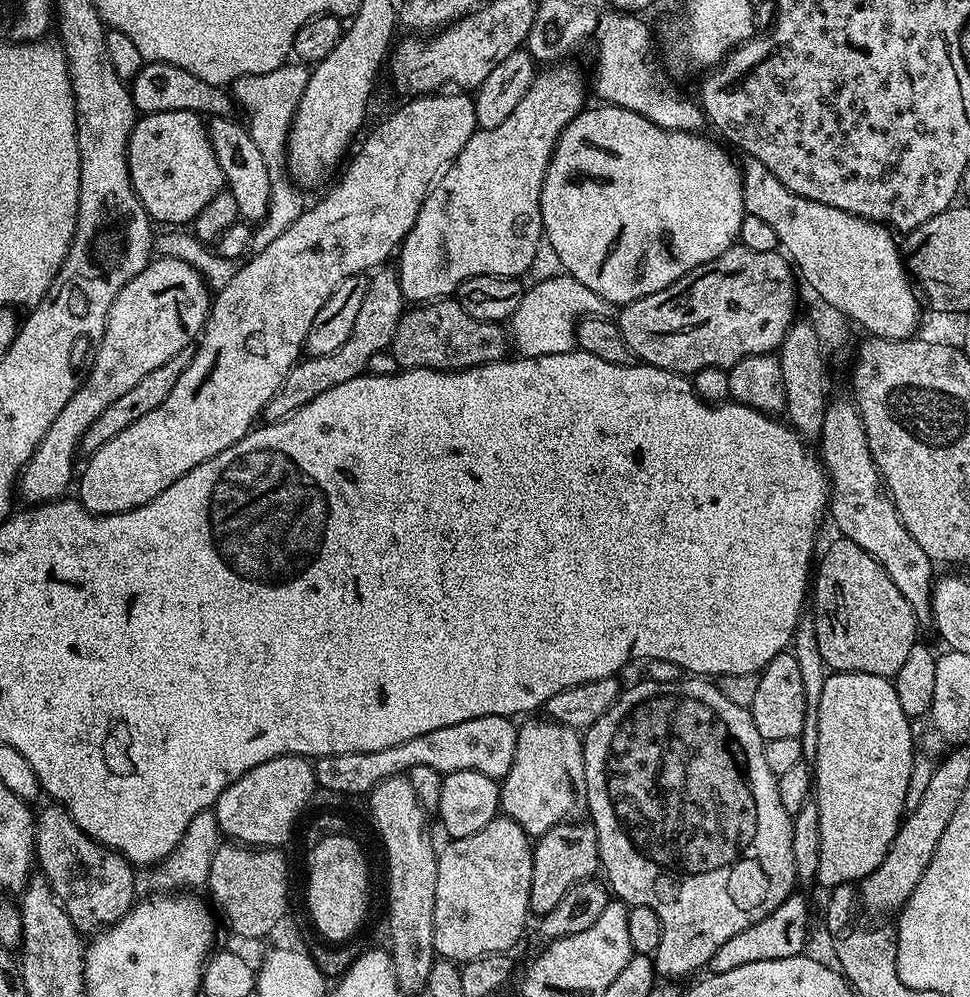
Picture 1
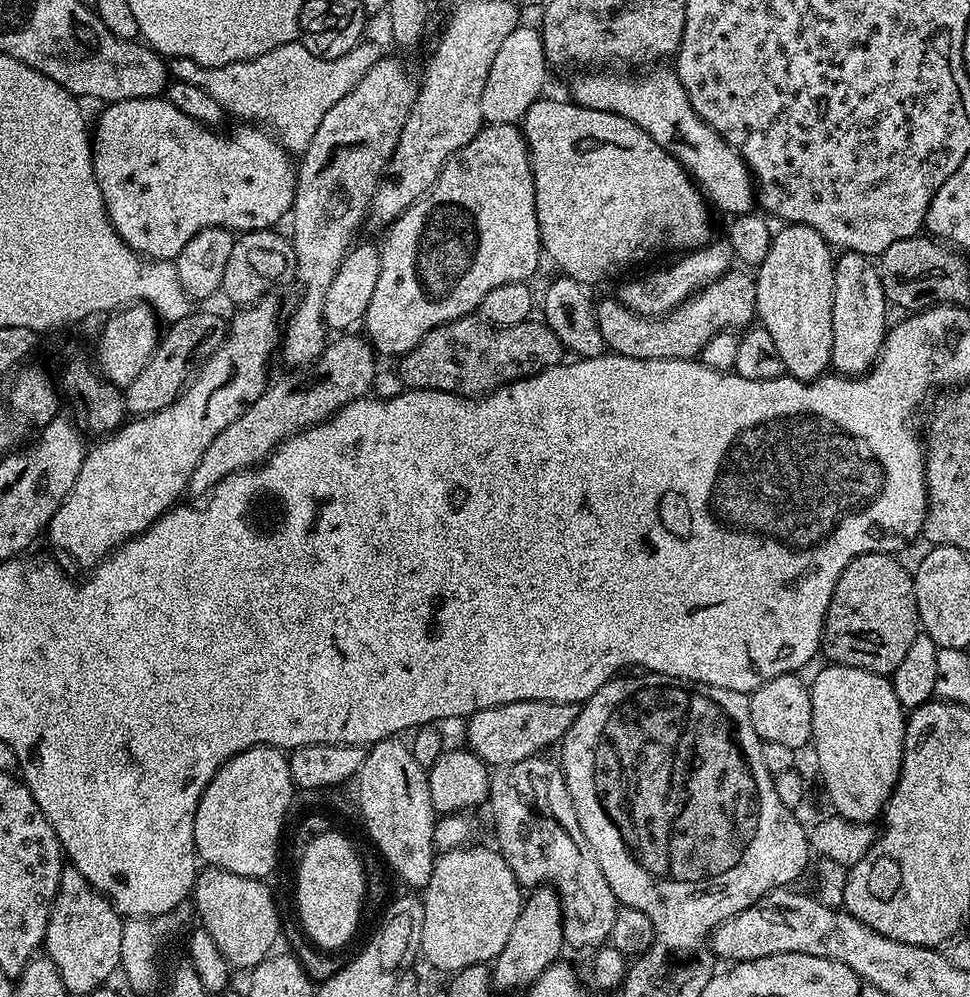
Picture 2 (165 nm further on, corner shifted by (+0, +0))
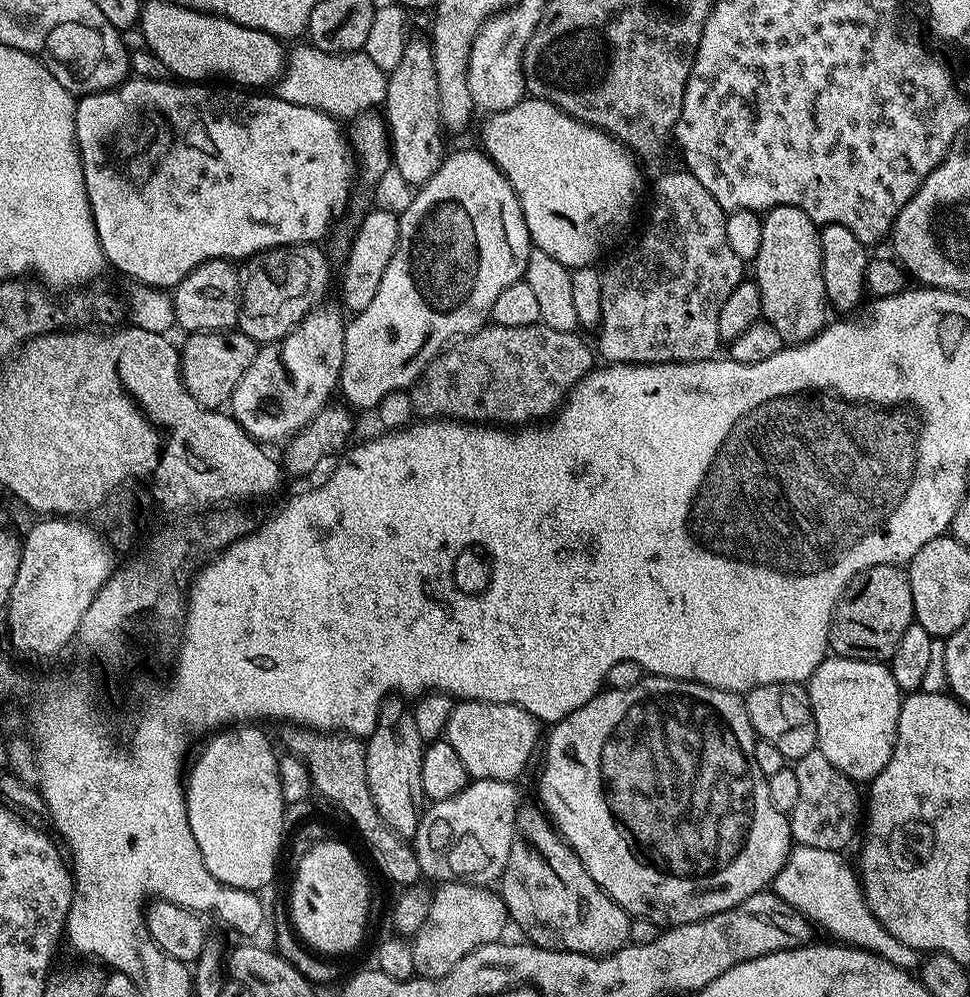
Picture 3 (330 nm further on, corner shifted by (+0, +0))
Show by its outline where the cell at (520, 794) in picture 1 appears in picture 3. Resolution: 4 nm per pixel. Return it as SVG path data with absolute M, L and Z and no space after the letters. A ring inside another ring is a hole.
M551 827L548 828L540 828L532 836L532 844L540 852L520 843L513 847L508 865L504 867L504 874L498 881L498 894L508 908L511 923L517 924L528 935L525 937L540 948L577 952L583 956L609 956L629 943L628 935L632 925L630 914L596 885L575 852L558 839Z

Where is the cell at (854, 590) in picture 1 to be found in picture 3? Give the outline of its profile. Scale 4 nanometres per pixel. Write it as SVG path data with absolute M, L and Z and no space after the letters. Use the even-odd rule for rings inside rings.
M879 564L859 572L844 590L836 603L836 613L832 616L832 624L828 627L828 647L835 655L848 656L851 660L891 661L894 650L898 650L898 642L902 642L902 634L914 622L912 611L914 602L910 594L910 582L907 571L894 564Z

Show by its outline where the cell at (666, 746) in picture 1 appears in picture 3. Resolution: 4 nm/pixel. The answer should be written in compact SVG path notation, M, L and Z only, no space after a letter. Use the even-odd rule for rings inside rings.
M648 674L643 678L645 680L640 680L637 684L630 685L629 688L610 689L611 687L609 687L607 690L597 692L594 698L590 698L590 702L586 702L581 708L574 710L566 718L555 721L555 723L551 725L552 733L549 734L548 745L544 748L544 769L540 772L540 800L544 803L545 810L552 815L553 822L551 821L551 823L554 825L559 839L575 852L576 857L582 862L582 866L586 866L590 878L594 878L596 885L600 887L615 904L622 906L633 917L652 920L661 926L689 924L690 922L698 922L699 920L710 918L722 910L730 910L734 906L746 902L746 898L765 891L765 889L775 881L776 876L782 870L782 866L788 861L789 852L791 852L794 847L792 825L789 817L785 815L785 813L774 810L774 802L770 802L768 777L762 774L762 770L758 770L758 766L754 762L754 746L756 745L758 737L756 733L752 731L752 723L750 722L748 711L744 705L743 695L711 688L705 684L698 684L694 680L675 680L673 676L653 676Z

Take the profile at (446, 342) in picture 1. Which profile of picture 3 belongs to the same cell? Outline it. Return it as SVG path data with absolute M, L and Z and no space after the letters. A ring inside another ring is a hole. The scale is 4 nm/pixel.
M489 323L483 328L479 328L476 332L471 332L469 336L465 336L444 349L439 356L433 360L420 379L412 385L410 395L412 398L413 413L421 421L455 421L455 422L488 422L484 420L497 420L497 425L508 426L504 424L520 424L523 420L540 420L543 416L551 417L567 401L570 393L589 372L593 371L592 352L588 349L586 341L576 332L563 332L562 330L554 330L545 324L535 324L534 326L498 326Z

